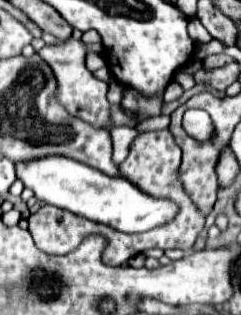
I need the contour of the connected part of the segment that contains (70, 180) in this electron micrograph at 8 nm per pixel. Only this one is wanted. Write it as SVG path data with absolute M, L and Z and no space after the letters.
M48 157L30 161L28 165L16 165L16 175L28 189L34 191L38 201L68 209L90 221L110 225L122 233L142 233L162 227L180 213L180 207L168 197L148 195L128 179L108 177L98 169L80 165L78 161L68 161L66 157Z

